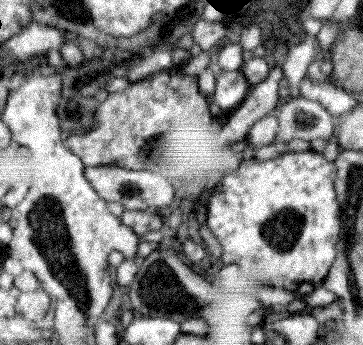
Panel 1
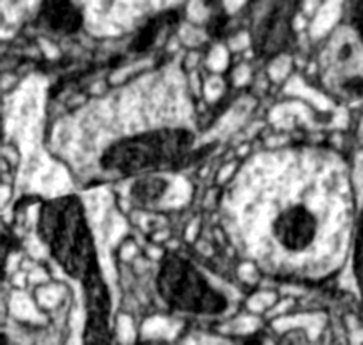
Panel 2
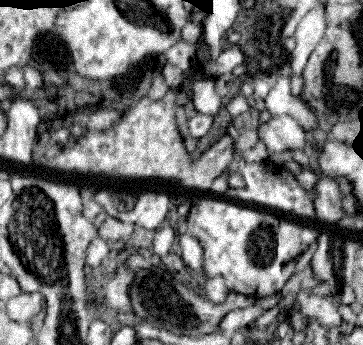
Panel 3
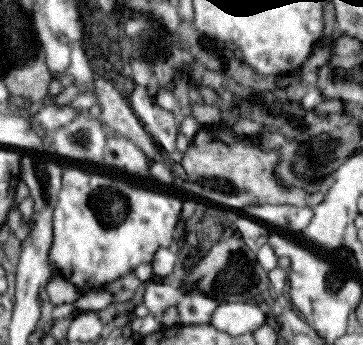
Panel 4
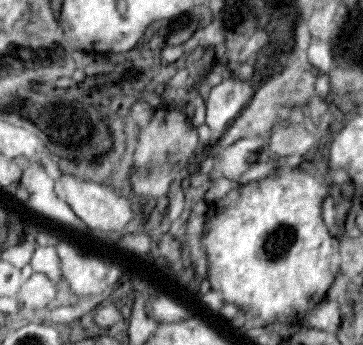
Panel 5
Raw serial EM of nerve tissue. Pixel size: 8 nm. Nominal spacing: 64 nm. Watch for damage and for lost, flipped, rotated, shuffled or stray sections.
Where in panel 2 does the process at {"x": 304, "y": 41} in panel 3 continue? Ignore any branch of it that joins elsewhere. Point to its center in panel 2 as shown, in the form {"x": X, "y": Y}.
{"x": 330, "y": 14}

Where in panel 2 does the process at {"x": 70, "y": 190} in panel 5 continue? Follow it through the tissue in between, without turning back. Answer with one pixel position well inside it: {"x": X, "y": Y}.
{"x": 165, "y": 191}

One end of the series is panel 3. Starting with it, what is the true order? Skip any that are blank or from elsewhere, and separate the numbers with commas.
3, 2, 1, 4, 5

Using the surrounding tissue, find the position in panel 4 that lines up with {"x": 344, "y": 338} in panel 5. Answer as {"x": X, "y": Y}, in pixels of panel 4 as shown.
{"x": 34, "y": 316}

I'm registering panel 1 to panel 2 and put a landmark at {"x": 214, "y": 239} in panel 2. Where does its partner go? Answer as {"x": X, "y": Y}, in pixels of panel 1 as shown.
{"x": 200, "y": 243}

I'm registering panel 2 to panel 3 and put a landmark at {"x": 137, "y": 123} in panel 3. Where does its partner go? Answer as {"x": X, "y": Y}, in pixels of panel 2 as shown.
{"x": 151, "y": 74}

